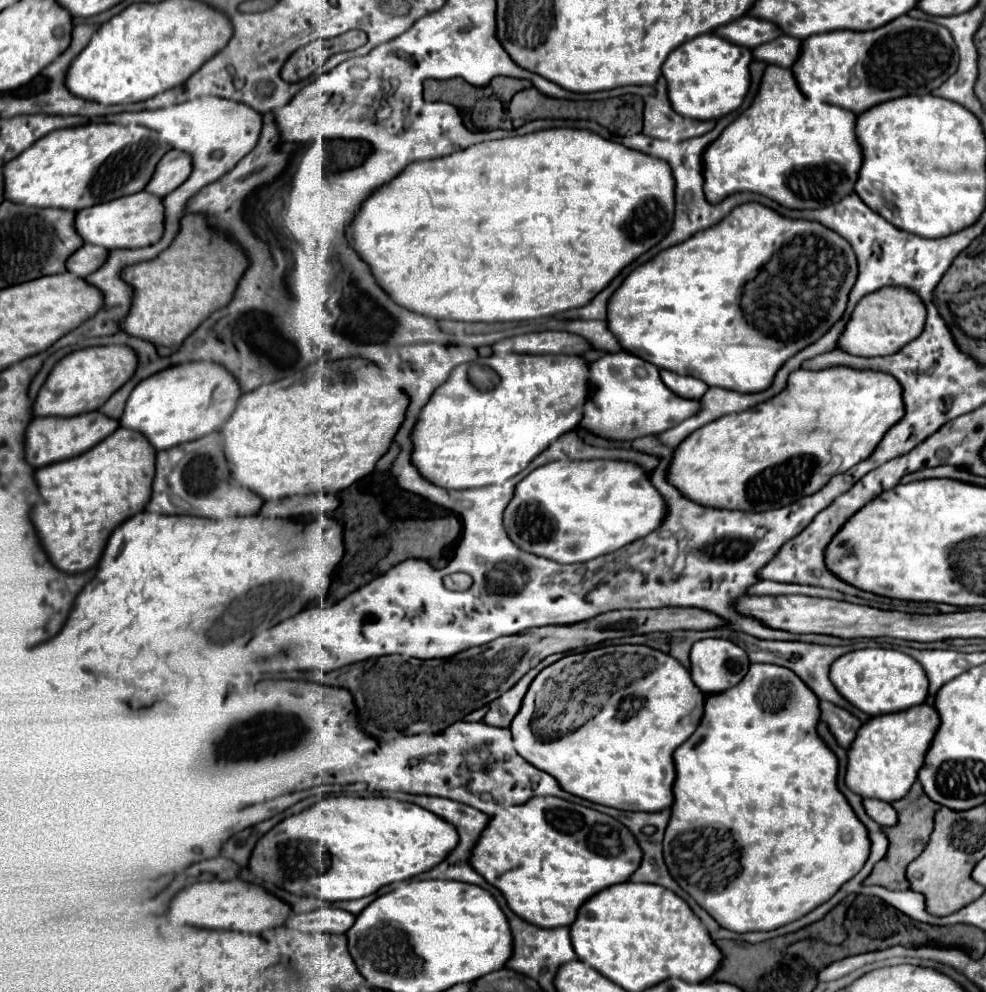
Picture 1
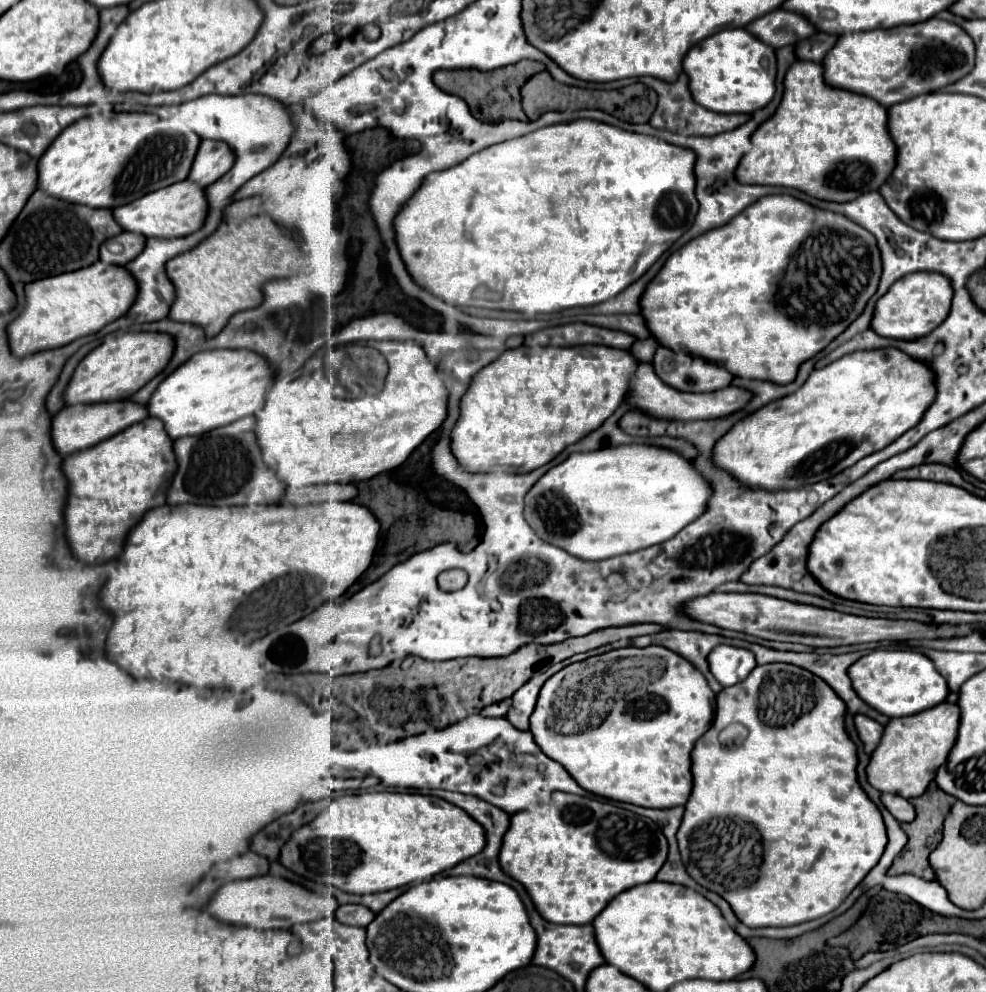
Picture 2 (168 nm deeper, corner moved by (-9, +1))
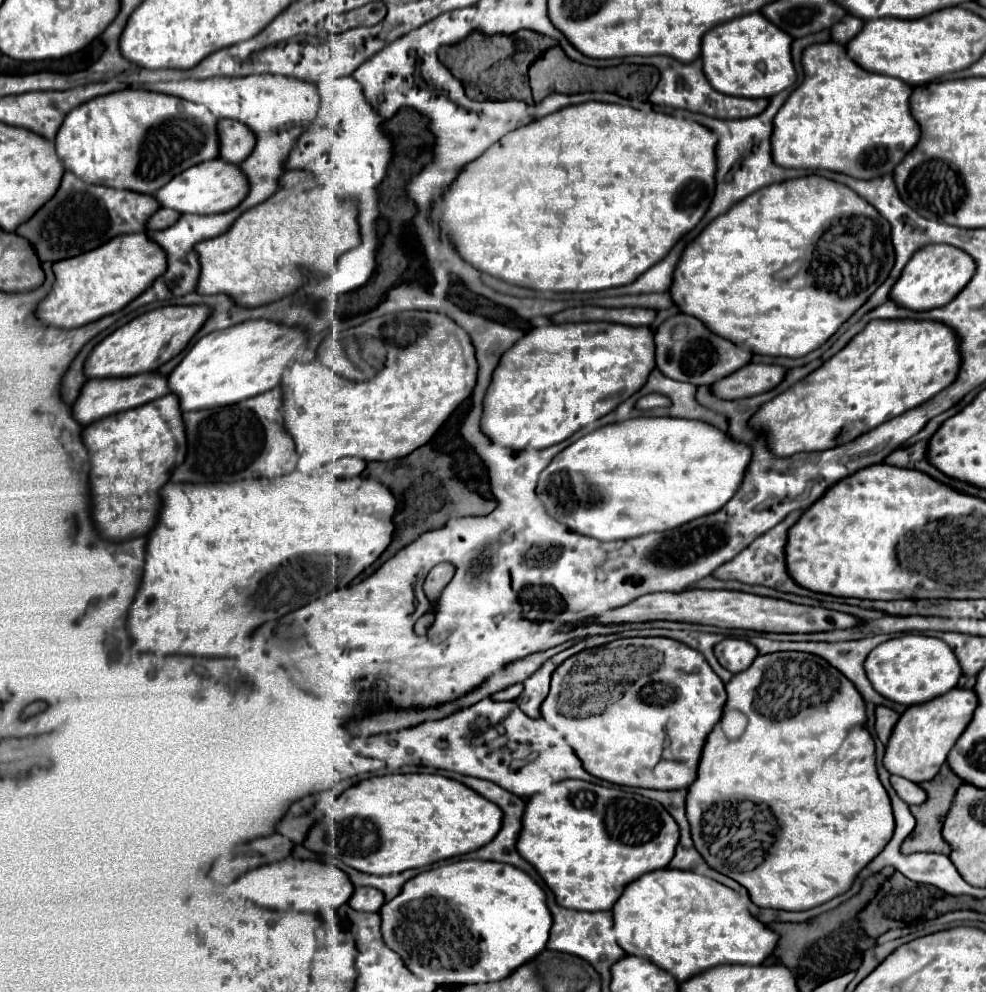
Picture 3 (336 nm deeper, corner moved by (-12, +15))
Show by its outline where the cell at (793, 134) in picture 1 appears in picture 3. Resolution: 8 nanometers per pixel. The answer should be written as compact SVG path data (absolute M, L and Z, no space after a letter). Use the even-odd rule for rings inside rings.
M815 43L803 51L803 83L787 97L773 119L771 157L779 167L827 169L855 179L875 179L893 173L901 159L919 141L919 125L909 113L911 87L895 77L877 75L861 69L849 59L843 45Z

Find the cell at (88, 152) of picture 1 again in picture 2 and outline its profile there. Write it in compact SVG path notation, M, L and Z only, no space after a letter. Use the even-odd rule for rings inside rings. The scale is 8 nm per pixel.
M108 113L108 115L88 115L58 135L54 143L38 161L38 189L58 197L62 201L80 203L88 207L120 207L122 203L132 203L150 191L158 191L172 183L184 181L192 169L200 137L194 133L170 133L164 121L152 113Z

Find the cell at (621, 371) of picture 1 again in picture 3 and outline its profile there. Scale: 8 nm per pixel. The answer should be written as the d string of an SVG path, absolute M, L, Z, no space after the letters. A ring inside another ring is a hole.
M749 363L743 369L731 373L729 377L713 383L711 393L721 399L741 399L765 393L781 383L785 369L779 365Z

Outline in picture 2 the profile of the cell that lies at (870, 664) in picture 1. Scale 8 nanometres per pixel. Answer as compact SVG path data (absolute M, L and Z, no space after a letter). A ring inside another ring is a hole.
M876 649L862 659L858 659L848 675L852 679L854 691L870 707L888 717L908 717L920 711L926 711L942 703L948 695L948 685L942 675L938 675L934 663L918 651L884 651Z

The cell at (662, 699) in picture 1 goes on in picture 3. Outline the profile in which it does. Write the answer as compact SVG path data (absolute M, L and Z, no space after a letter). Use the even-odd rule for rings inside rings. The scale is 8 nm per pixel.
M647 637L641 639L641 649L645 653L645 663L661 663L659 669L639 677L617 703L605 709L605 713L583 719L559 715L555 709L557 699L551 695L541 705L541 715L553 729L557 729L563 735L563 739L569 743L575 755L581 757L581 763L587 773L623 787L645 787L661 791L683 789L695 781L705 737L711 731L711 727L721 719L721 709L725 705L723 681L713 673L713 669L709 667L705 657L701 657L701 653L689 649L687 645L681 645L679 641L667 637Z

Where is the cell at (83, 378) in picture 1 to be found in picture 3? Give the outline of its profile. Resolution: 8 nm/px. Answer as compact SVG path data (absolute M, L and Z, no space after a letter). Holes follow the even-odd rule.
M169 305L143 313L95 345L95 349L85 361L85 377L131 377L155 371L159 365L167 363L189 343L189 339L205 323L205 317L209 317L209 313L205 313L205 305Z

